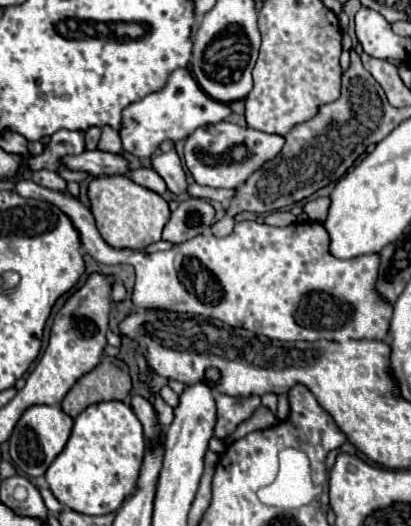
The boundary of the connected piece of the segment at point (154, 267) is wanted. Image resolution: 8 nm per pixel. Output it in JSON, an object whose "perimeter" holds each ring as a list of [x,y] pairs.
{"perimeter":[[[18,180],[16,182],[16,192],[24,198],[36,198],[36,200],[44,200],[44,202],[50,202],[54,204],[56,208],[60,208],[74,224],[74,228],[78,230],[80,234],[80,244],[82,244],[82,250],[88,252],[96,262],[100,264],[106,264],[106,266],[114,266],[114,264],[132,264],[136,268],[136,286],[134,286],[134,294],[132,294],[132,300],[136,304],[136,308],[140,310],[170,310],[170,312],[188,312],[188,314],[200,314],[204,318],[218,318],[230,326],[238,326],[238,328],[246,328],[250,332],[256,332],[256,334],[262,334],[262,336],[268,336],[272,340],[334,340],[334,342],[344,342],[348,338],[352,340],[362,340],[362,338],[368,338],[368,340],[384,340],[388,338],[388,330],[390,330],[390,318],[392,318],[392,304],[388,304],[378,292],[376,292],[376,280],[378,280],[378,266],[380,266],[380,256],[378,254],[364,254],[360,258],[350,258],[350,260],[340,260],[340,258],[334,258],[330,254],[330,236],[324,228],[322,222],[294,222],[290,226],[284,226],[284,228],[276,228],[276,226],[268,226],[268,224],[258,224],[258,222],[238,222],[232,230],[232,234],[224,236],[224,238],[216,238],[214,234],[202,234],[202,236],[196,236],[194,240],[188,240],[184,242],[184,250],[182,250],[182,264],[178,266],[176,264],[176,258],[178,258],[178,252],[180,250],[168,250],[168,252],[152,252],[152,254],[146,254],[146,252],[140,252],[140,250],[130,250],[130,248],[112,248],[110,244],[106,244],[102,240],[102,236],[98,234],[96,226],[94,226],[94,218],[92,218],[92,212],[82,206],[76,198],[72,198],[70,194],[62,194],[62,192],[56,192],[56,190],[48,190],[44,186],[38,186],[36,182],[32,180]]]}

